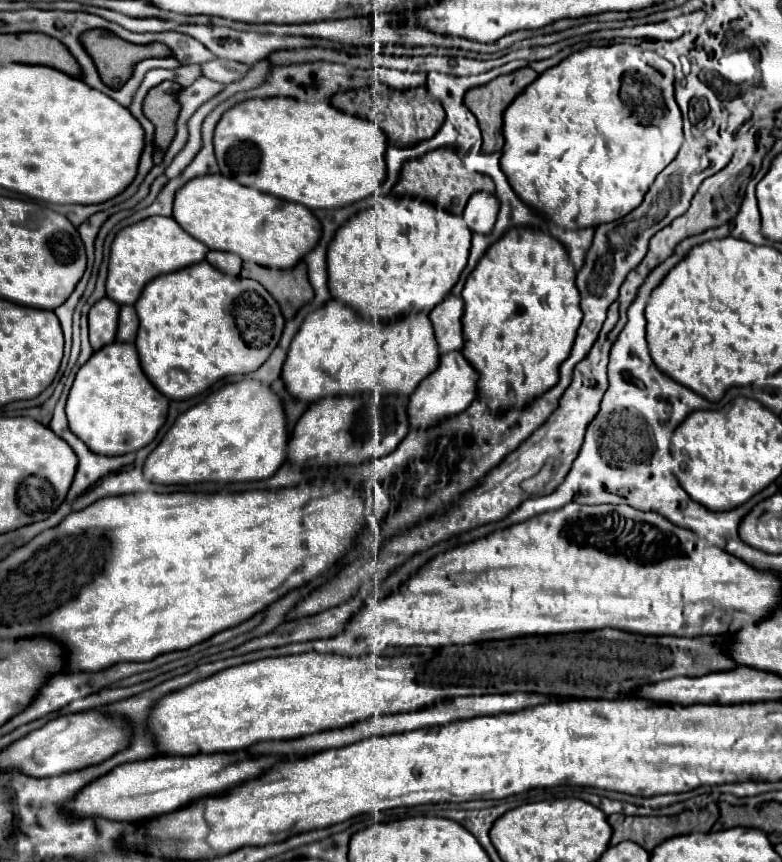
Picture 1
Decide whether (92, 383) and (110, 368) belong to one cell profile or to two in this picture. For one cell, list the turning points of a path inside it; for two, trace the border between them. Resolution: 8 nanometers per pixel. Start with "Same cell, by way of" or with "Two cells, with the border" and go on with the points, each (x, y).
Same cell, by way of (104, 376)

